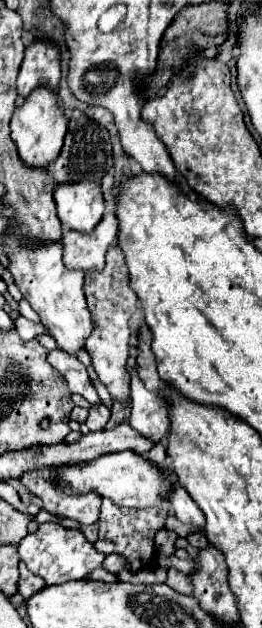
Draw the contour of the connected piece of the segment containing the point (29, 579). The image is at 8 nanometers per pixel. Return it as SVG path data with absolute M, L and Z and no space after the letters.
M23 562L19 564L19 572L21 572L21 578L19 578L19 594L23 596L23 600L29 600L33 594L41 592L41 590L47 586L47 584L43 582L43 578L31 574L31 572L23 566Z

